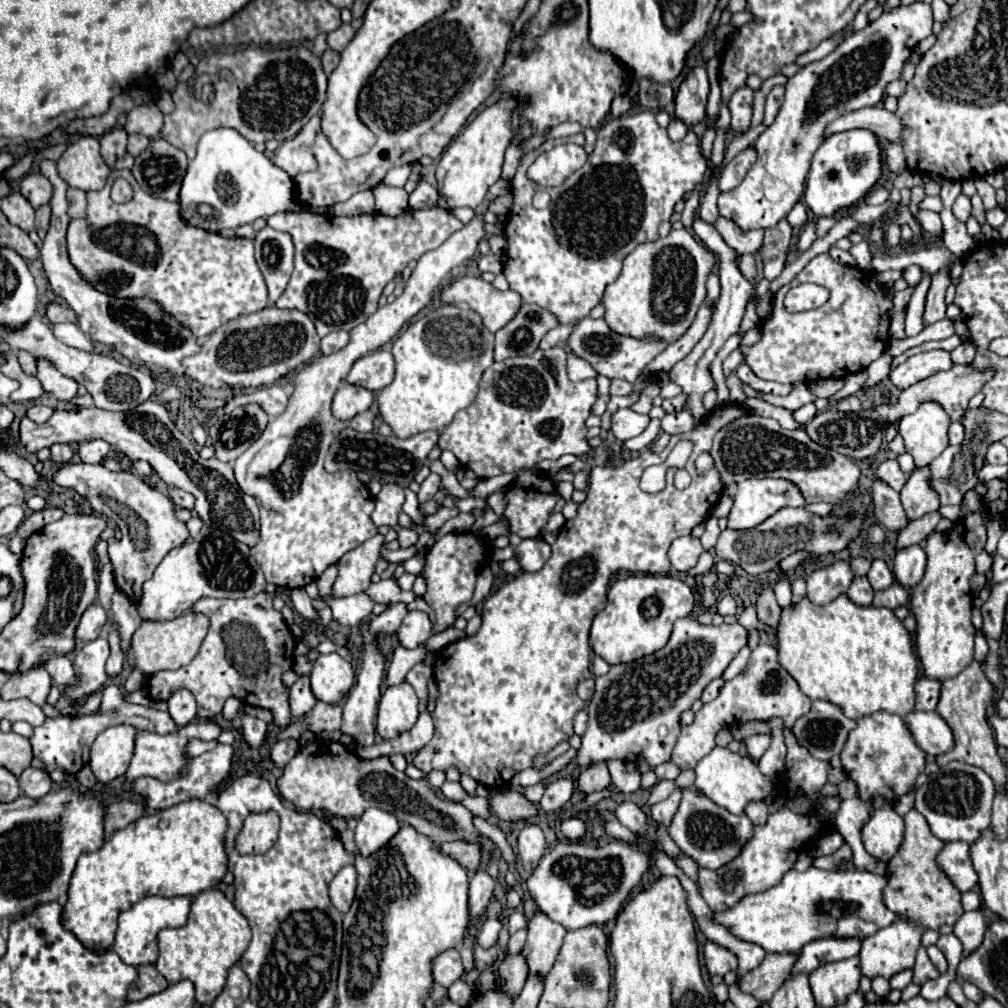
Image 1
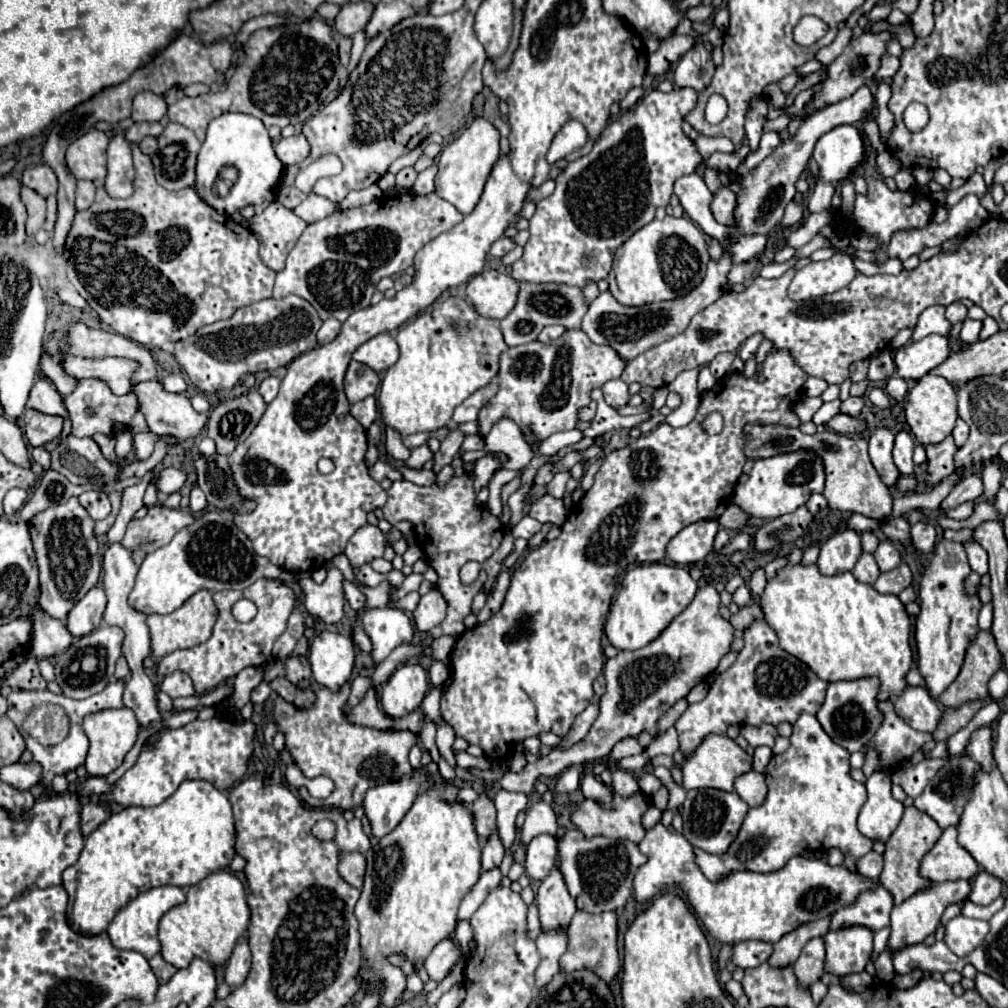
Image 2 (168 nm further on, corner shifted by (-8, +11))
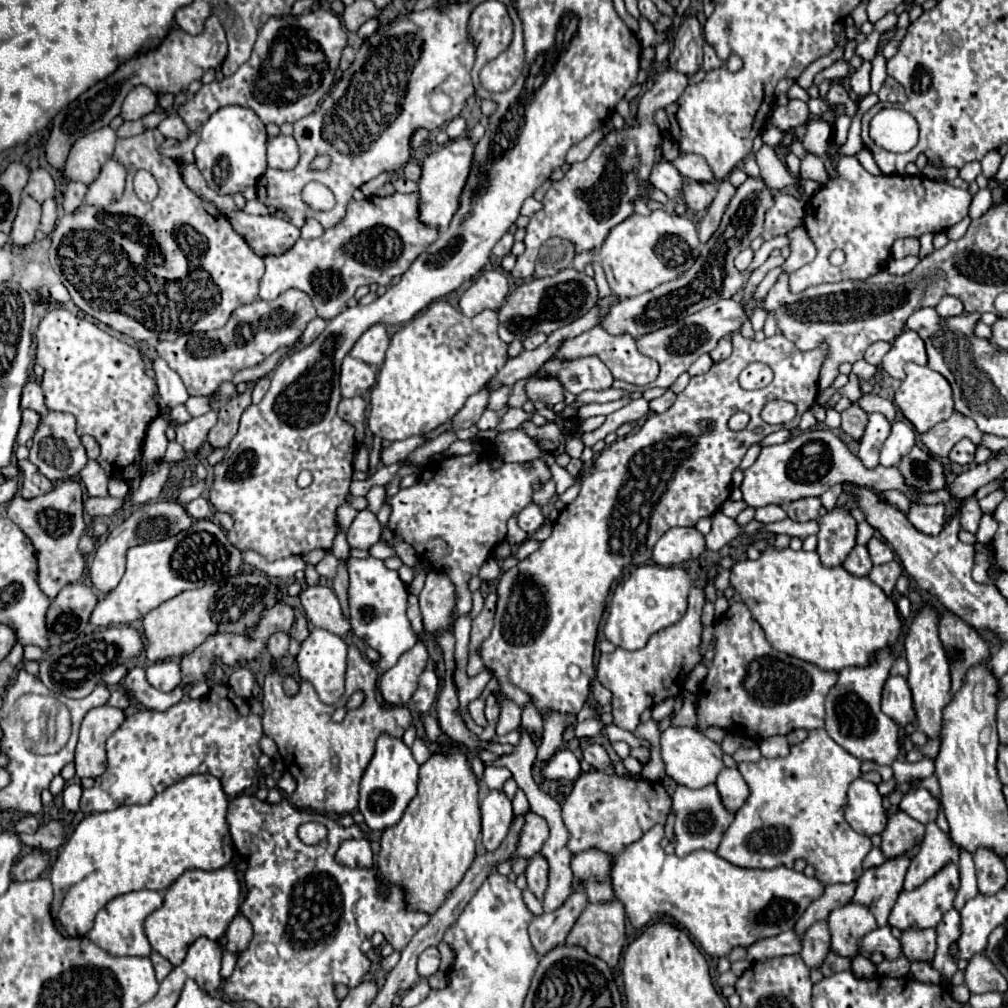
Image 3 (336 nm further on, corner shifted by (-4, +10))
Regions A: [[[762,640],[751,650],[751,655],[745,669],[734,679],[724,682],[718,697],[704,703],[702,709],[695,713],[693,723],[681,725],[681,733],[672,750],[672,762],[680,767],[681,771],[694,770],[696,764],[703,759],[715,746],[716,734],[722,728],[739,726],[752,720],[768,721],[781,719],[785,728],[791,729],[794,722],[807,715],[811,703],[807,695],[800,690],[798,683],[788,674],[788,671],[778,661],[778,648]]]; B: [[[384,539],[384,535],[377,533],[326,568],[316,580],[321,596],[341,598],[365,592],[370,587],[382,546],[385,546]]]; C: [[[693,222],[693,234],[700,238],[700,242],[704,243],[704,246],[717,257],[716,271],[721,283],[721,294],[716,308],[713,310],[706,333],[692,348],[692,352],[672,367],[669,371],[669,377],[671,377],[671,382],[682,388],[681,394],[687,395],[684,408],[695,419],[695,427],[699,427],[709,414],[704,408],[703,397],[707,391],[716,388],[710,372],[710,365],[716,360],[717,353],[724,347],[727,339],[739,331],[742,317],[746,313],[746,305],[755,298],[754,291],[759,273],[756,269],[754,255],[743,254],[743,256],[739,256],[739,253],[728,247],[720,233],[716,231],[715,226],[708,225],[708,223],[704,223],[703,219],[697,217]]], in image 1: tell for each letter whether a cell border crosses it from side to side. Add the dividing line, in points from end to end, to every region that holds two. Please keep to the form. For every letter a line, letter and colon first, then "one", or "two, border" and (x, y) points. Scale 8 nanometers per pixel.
A: one
B: two, border (335, 563), (338, 571), (331, 585), (331, 595)
C: two, border (739, 257), (734, 261), (736, 267), (754, 286)

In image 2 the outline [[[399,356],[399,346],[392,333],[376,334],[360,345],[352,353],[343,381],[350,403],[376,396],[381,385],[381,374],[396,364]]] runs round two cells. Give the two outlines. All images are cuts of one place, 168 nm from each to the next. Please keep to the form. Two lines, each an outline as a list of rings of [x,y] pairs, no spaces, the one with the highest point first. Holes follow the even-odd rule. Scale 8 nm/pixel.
[[[382,332],[360,345],[352,353],[351,359],[370,366],[376,373],[383,374],[385,370],[396,364],[399,356],[399,346],[394,334]]]
[[[351,359],[344,377],[345,394],[351,404],[377,395],[381,385],[381,374],[374,372],[370,366]]]

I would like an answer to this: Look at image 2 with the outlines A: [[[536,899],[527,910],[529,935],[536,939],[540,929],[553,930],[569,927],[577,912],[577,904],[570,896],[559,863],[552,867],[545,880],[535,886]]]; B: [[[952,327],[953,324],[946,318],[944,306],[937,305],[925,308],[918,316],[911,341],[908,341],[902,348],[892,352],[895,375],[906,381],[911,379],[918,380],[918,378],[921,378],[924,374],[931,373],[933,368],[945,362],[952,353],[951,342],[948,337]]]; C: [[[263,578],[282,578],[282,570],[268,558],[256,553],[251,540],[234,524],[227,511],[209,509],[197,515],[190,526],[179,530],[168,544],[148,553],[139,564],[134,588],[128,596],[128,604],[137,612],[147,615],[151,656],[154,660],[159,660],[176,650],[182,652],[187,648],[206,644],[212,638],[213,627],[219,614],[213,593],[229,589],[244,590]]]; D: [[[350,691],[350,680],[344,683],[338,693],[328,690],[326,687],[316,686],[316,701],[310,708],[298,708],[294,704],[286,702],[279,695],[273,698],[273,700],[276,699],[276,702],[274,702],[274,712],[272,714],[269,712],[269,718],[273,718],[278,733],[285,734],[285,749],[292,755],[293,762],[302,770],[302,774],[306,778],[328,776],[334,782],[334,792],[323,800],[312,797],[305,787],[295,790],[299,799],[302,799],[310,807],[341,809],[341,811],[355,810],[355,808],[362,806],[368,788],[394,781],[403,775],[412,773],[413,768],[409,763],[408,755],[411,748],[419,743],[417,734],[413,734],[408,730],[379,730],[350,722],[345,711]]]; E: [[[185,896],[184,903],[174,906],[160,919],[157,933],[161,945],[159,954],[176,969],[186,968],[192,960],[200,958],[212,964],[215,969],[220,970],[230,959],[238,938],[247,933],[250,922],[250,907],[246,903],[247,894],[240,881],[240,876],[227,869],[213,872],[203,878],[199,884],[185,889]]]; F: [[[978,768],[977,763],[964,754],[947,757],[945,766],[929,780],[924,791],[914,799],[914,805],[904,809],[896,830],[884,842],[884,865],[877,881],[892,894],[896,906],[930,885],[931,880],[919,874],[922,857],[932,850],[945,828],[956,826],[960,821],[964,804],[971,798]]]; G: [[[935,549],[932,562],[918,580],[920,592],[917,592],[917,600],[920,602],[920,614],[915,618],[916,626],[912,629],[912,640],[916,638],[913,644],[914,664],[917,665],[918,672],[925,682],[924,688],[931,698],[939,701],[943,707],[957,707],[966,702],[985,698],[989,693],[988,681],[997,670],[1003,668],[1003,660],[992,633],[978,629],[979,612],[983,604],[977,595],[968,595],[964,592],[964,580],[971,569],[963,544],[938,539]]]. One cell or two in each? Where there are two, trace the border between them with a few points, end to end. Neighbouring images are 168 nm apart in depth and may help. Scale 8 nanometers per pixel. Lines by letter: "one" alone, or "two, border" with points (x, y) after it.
A: two, border (535, 900), (538, 919), (542, 927)
B: two, border (948, 339), (937, 333), (929, 333), (920, 339), (911, 341)
C: two, border (213, 592), (209, 589), (199, 589), (172, 611), (162, 614), (150, 613), (147, 615)
D: one
E: one
F: two, border (913, 806), (927, 813), (942, 831)
G: two, border (979, 630), (965, 649), (963, 661), (957, 675), (940, 694), (939, 700)

